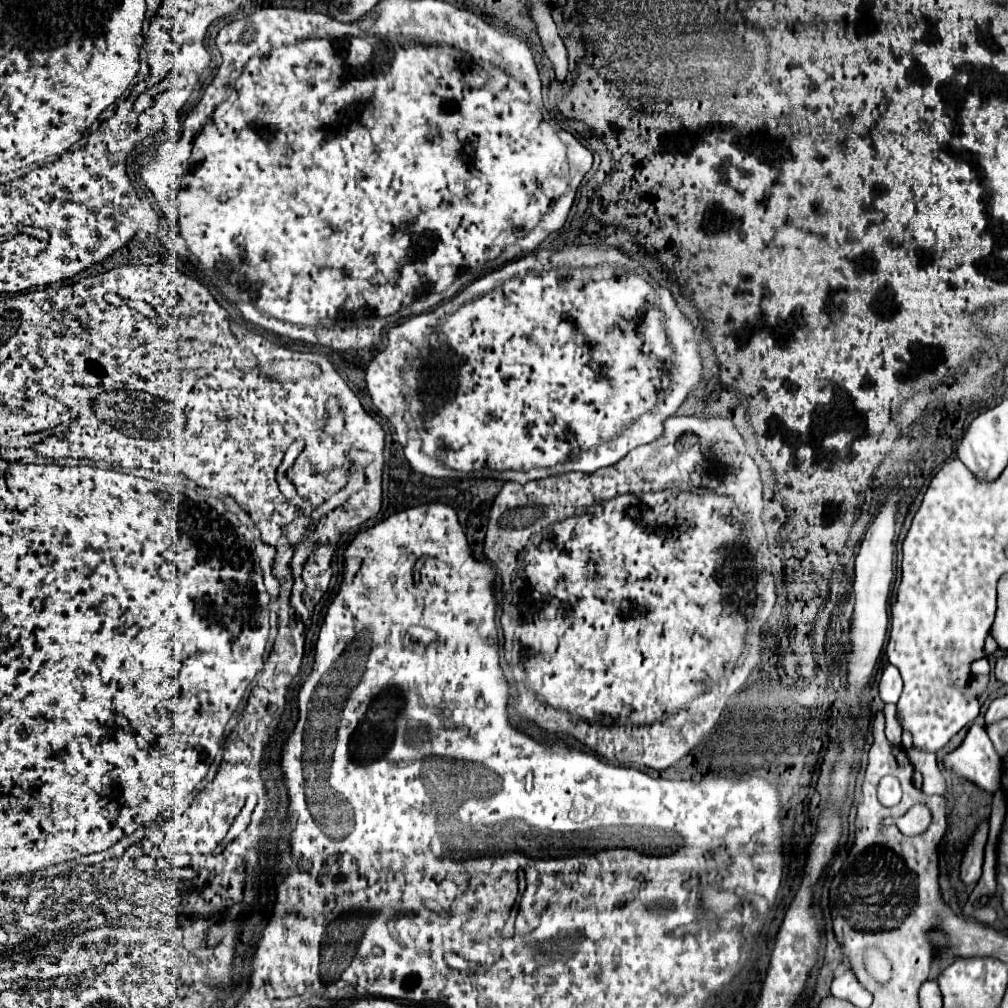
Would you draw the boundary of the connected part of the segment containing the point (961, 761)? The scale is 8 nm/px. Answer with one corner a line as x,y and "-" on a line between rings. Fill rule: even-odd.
977,723
969,727
963,743
943,757
947,769
951,769
959,777
965,777
987,793
995,793
999,789
999,761
1001,759
993,749
985,727

